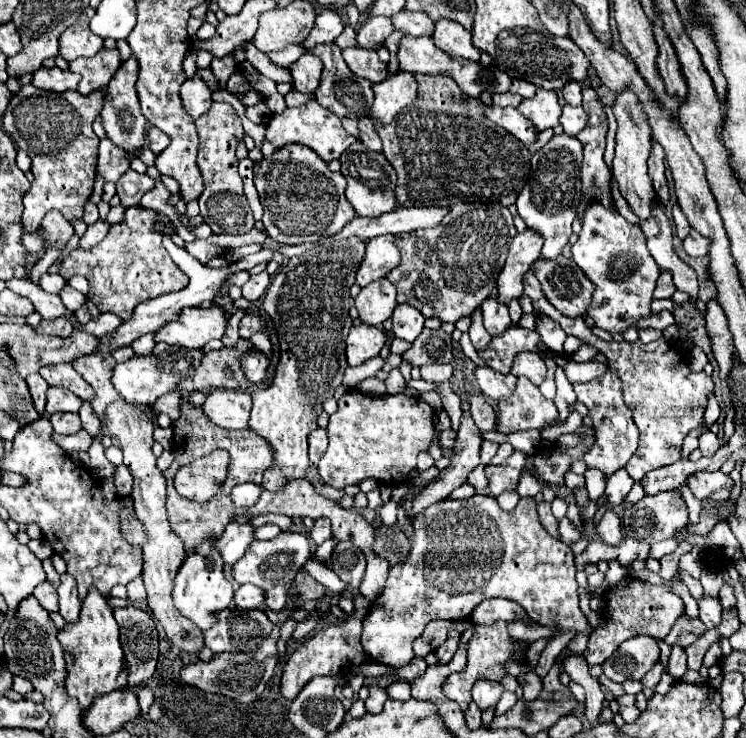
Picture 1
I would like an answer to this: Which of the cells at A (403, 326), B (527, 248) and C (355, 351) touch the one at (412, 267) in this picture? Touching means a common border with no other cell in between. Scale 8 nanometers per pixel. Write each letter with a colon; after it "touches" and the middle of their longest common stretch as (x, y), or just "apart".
A: touches (415, 308)
B: touches (505, 260)
C: apart

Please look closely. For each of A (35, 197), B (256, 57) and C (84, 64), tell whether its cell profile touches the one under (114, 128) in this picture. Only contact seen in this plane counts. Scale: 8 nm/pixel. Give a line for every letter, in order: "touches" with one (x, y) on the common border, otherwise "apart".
A: touches (102, 106)
B: apart
C: touches (114, 74)

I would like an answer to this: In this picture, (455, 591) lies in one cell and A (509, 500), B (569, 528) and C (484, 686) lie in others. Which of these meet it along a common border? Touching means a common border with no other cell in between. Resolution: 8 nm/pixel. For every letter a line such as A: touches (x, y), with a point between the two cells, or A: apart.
A: touches (503, 509)
B: touches (563, 542)
C: apart

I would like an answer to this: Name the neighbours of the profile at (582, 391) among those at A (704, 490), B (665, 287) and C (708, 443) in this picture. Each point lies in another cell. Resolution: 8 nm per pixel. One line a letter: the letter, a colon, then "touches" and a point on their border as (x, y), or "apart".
A: apart
B: apart
C: apart

